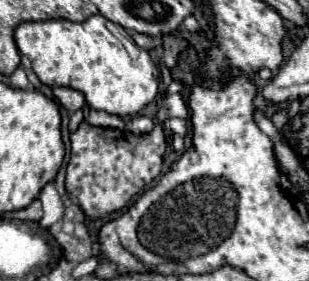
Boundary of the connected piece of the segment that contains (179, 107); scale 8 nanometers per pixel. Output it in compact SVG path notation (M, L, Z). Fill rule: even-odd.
M175 93L175 95L171 95L171 97L167 97L167 99L163 101L163 107L157 111L155 121L157 121L157 123L163 123L165 119L171 119L171 117L181 117L181 119L185 119L187 115L189 115L189 111L187 111L185 99L183 99L179 93Z

